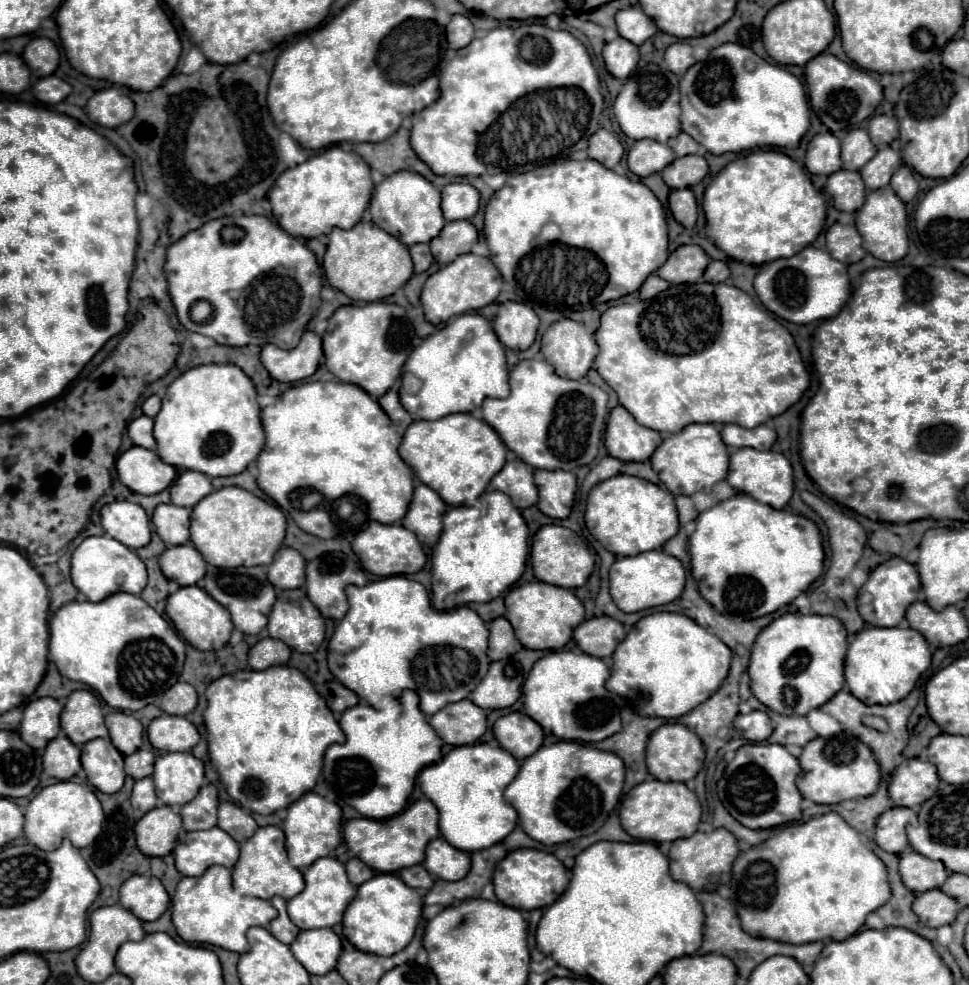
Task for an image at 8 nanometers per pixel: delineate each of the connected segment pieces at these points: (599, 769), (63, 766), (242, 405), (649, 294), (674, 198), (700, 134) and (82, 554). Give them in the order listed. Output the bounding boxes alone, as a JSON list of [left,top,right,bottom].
[[504,740,624,846],[42,732,82,780],[154,364,264,478],[640,274,668,300],[668,188,698,228],[680,44,810,152],[72,534,146,602]]

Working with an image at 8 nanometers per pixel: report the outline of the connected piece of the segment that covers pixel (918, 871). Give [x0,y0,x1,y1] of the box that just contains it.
[900,852,948,892]

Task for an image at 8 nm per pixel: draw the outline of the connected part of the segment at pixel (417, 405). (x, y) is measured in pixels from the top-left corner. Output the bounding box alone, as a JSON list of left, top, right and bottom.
[400,314,508,420]

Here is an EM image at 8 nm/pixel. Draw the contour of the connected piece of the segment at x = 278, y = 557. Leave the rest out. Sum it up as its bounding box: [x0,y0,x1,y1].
[268,546,306,590]

